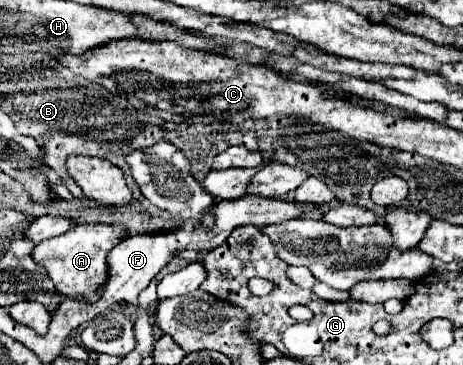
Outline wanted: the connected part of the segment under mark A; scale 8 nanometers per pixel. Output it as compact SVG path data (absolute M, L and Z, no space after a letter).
M77 225L75 229L41 241L31 251L31 257L45 267L49 279L53 281L55 289L61 295L73 297L73 299L87 299L95 301L99 287L107 279L107 253L125 237L125 227L119 225Z

